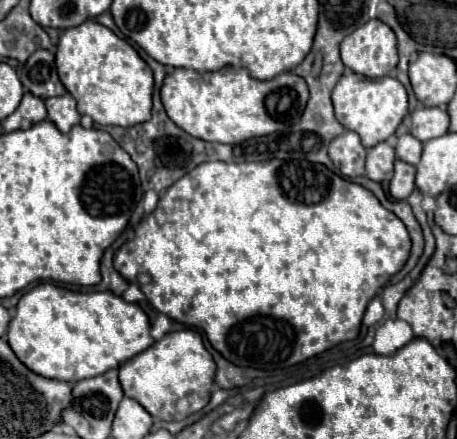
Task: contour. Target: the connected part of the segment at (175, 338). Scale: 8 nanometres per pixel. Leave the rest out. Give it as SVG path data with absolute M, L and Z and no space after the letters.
M179 330L165 334L159 342L139 352L119 366L119 382L125 396L135 398L153 418L185 420L209 402L209 390L215 376L215 362L205 350L201 334Z

